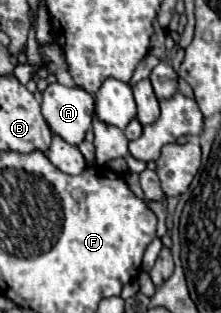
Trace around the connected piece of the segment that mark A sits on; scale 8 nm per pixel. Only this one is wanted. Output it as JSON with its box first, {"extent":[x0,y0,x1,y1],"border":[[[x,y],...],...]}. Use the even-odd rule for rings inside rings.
{"extent":[41,82,95,144],"border":[[[55,82],[45,88],[41,108],[49,128],[57,136],[69,144],[81,144],[91,128],[95,98],[83,88],[67,88]]]}

